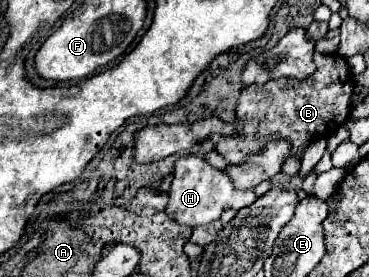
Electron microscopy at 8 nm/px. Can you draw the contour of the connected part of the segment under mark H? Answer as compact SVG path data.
M183 155L175 161L173 181L167 195L169 203L165 207L165 213L177 225L185 225L191 229L217 221L223 211L239 211L257 199L255 189L237 189L233 185L233 179L225 171L211 167L205 159L195 155Z

